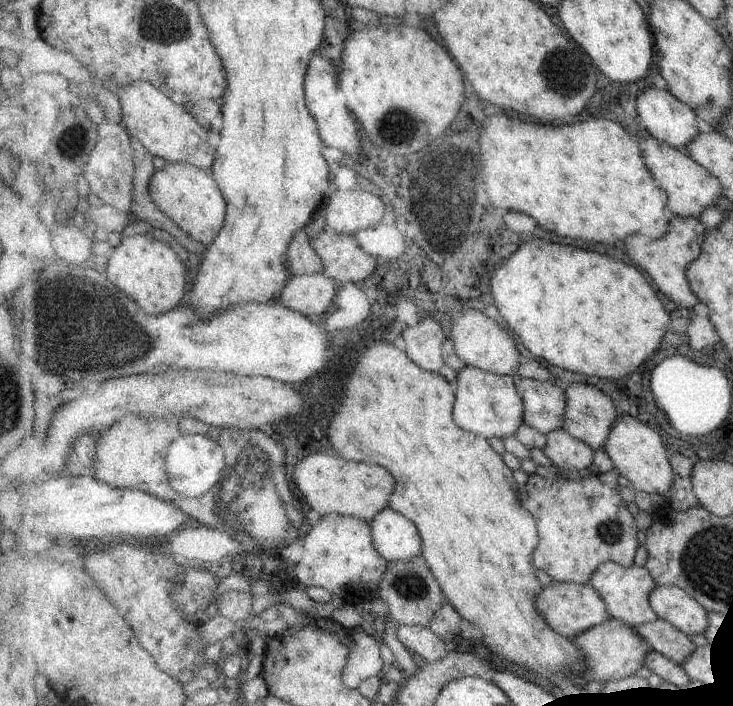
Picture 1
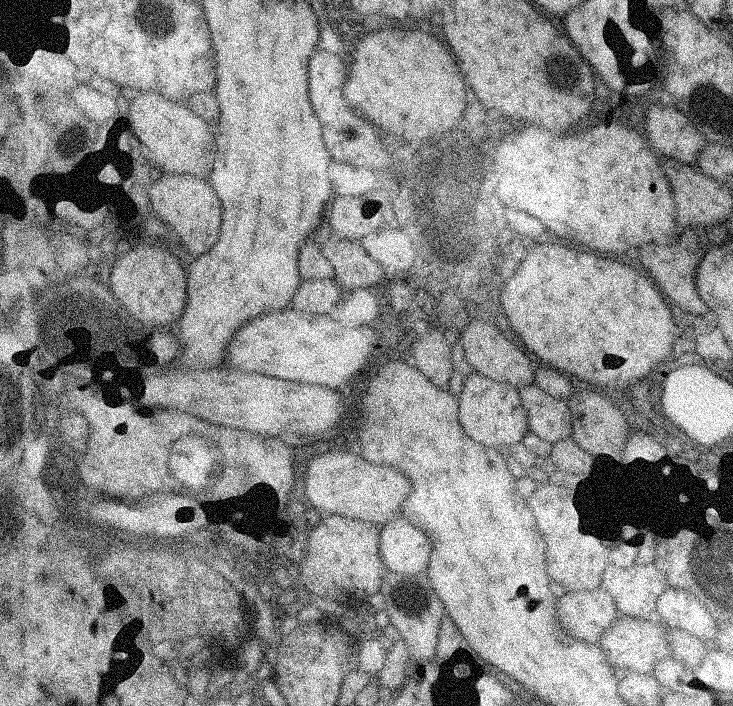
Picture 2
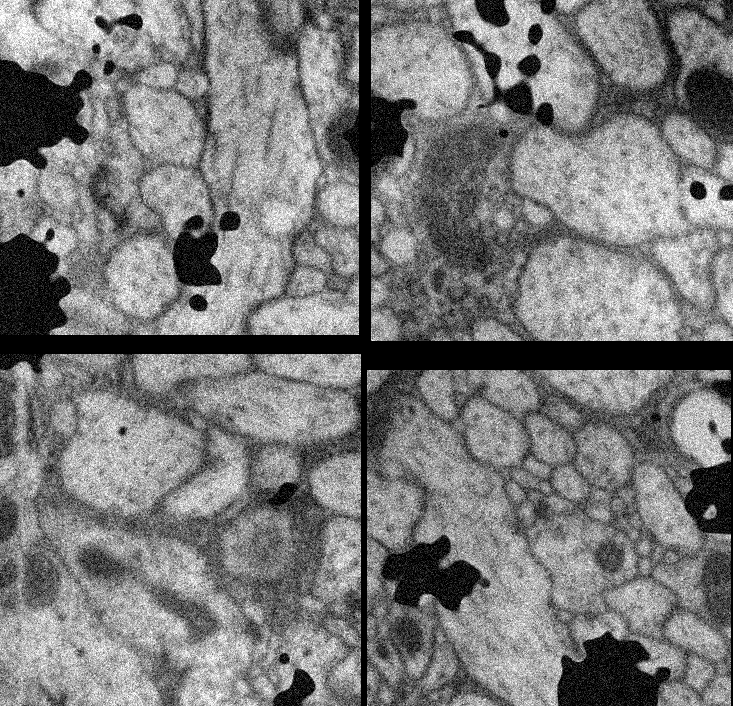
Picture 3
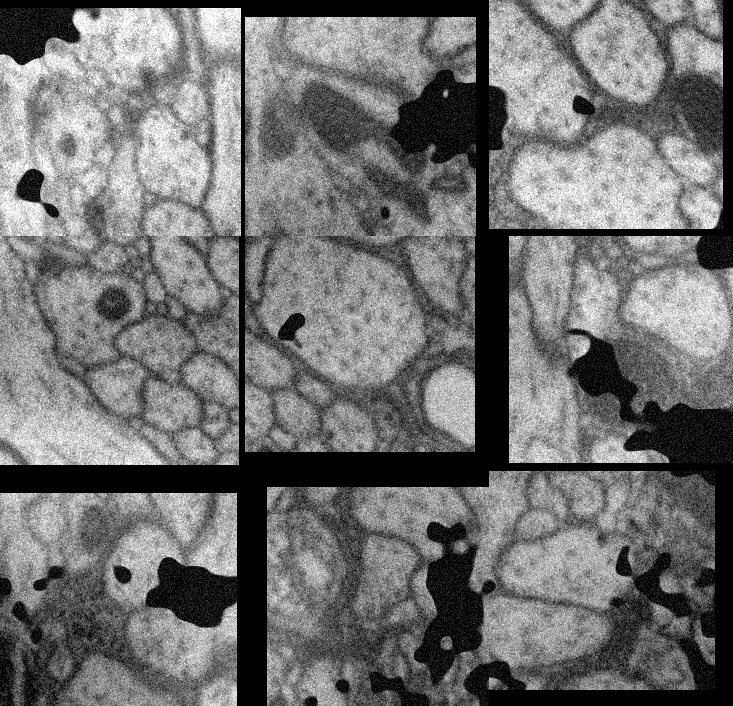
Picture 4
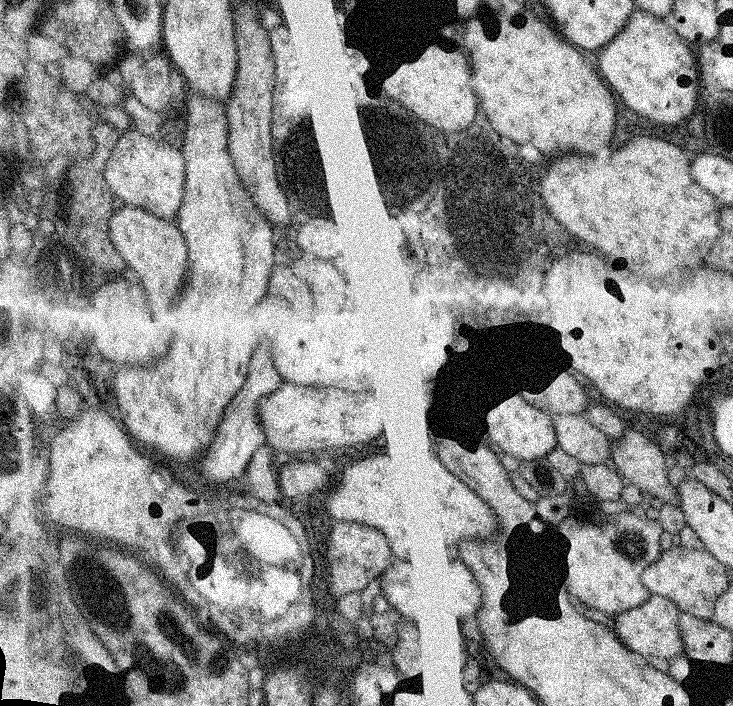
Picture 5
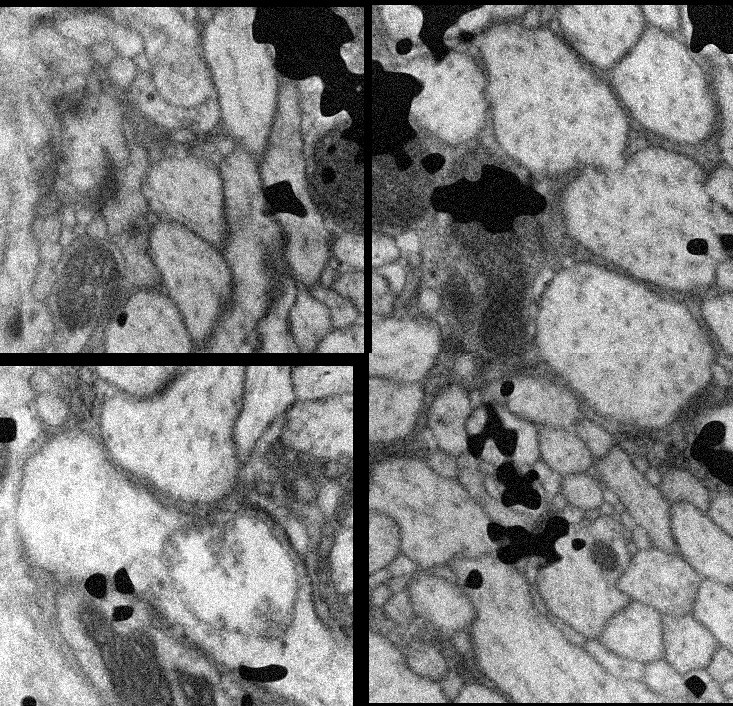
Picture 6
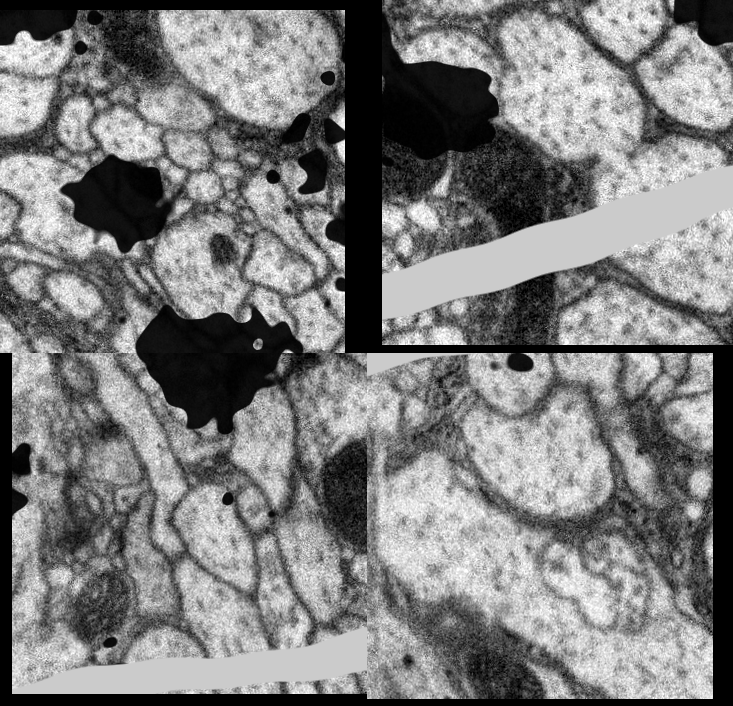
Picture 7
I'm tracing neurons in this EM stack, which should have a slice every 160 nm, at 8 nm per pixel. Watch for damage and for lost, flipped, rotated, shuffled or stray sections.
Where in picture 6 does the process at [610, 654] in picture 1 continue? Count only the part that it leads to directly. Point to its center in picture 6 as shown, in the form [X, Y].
[689, 646]

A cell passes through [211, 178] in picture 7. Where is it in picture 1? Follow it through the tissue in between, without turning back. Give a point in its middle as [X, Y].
[564, 450]

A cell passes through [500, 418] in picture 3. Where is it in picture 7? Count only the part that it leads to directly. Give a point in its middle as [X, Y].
[125, 136]

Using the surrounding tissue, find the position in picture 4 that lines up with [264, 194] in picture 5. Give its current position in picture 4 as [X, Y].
[560, 417]

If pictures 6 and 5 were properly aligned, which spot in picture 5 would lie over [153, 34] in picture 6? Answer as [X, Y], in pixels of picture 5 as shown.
[124, 32]

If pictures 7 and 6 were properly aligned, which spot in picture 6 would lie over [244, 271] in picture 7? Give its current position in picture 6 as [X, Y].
[629, 590]

